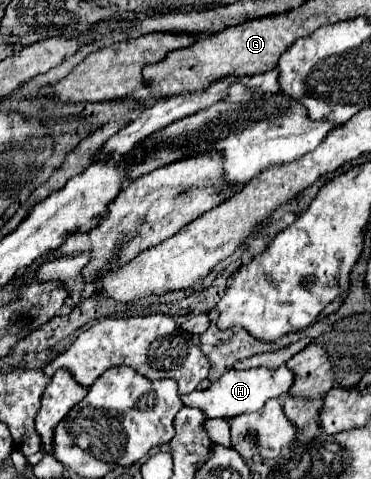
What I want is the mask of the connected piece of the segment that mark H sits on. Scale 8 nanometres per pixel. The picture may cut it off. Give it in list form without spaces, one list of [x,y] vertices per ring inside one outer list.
[[[281,366],[279,370],[263,370],[263,368],[229,370],[207,390],[195,390],[187,396],[181,396],[181,400],[185,406],[199,408],[207,418],[231,418],[243,412],[259,410],[269,398],[279,398],[283,392],[289,390],[291,382],[293,382],[293,374],[287,366]]]

